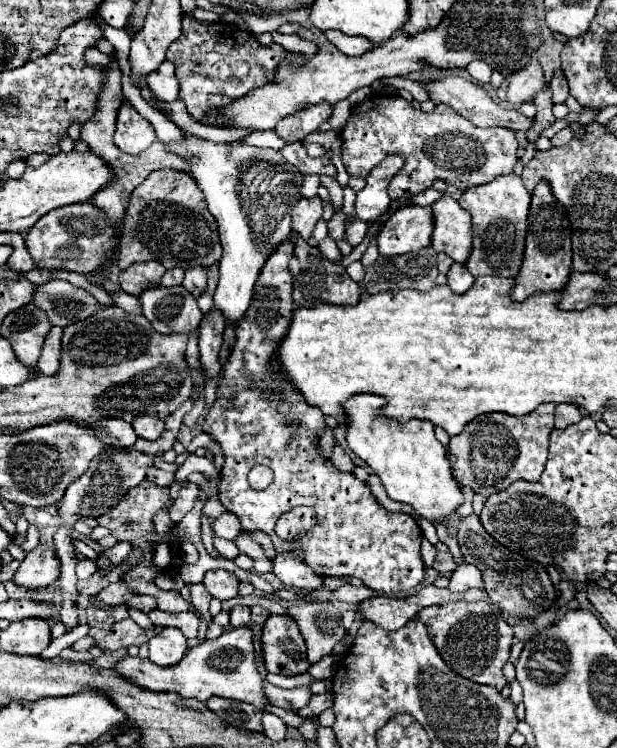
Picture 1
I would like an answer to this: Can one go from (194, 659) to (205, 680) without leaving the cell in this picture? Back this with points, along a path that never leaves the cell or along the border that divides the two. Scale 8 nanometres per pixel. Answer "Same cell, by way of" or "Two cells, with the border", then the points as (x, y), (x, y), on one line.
Same cell, by way of (198, 670)

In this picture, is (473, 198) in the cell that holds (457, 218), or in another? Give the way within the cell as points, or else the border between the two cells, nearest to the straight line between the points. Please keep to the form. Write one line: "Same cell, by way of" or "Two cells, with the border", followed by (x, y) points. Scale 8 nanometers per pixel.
Two cells, with the border (458, 200), (459, 204), (469, 214), (471, 214), (472, 220), (472, 248), (470, 256), (468, 257), (468, 260), (465, 263)

